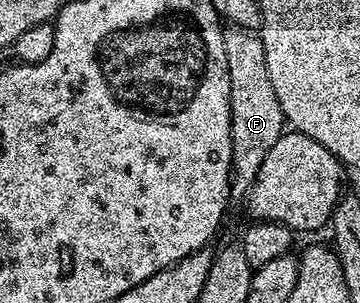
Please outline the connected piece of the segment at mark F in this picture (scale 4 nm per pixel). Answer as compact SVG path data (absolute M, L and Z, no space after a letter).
M229 28L223 36L227 52L227 76L231 80L231 168L229 169L229 197L244 199L259 176L263 156L271 152L287 123L283 108L275 96L271 75L267 73L267 52L263 52L260 33Z

